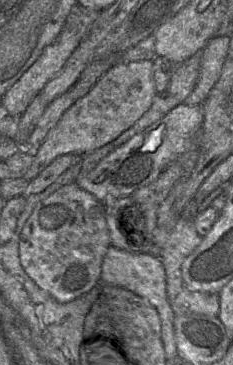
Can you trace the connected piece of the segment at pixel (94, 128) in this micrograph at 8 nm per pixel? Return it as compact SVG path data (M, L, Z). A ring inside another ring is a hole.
M153 60L119 62L111 67L84 97L78 99L61 116L59 121L44 136L33 154L33 161L22 177L30 181L36 177L55 158L65 155L85 155L115 140L130 128L150 108L156 95Z

